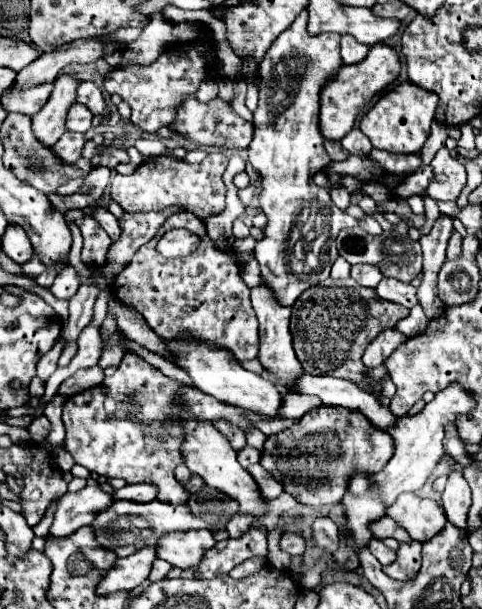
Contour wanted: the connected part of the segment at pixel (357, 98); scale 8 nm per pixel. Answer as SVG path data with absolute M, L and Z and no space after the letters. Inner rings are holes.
M373 44L363 62L339 68L331 84L327 84L325 90L321 90L321 110L319 110L321 134L329 140L341 140L355 126L357 114L363 110L363 106L367 106L377 92L389 86L399 76L399 72L401 60L397 52L387 44Z

